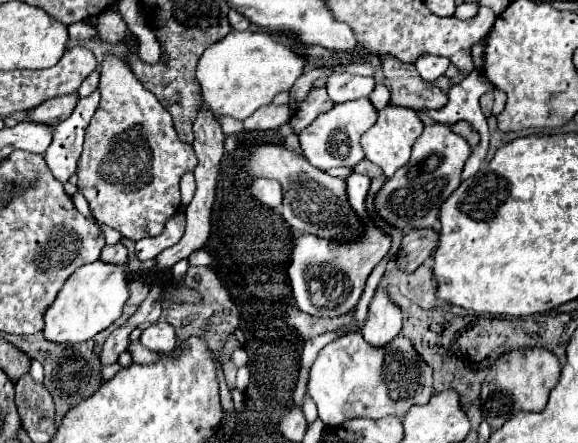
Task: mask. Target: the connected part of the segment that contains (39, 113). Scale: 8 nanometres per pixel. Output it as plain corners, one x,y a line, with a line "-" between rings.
70,93
70,95
56,97
56,99
48,99
40,107
36,107
36,111
30,111
28,121
58,125
58,123
62,123
64,119
68,119
72,115
72,111
76,109
78,99
80,99
78,93

